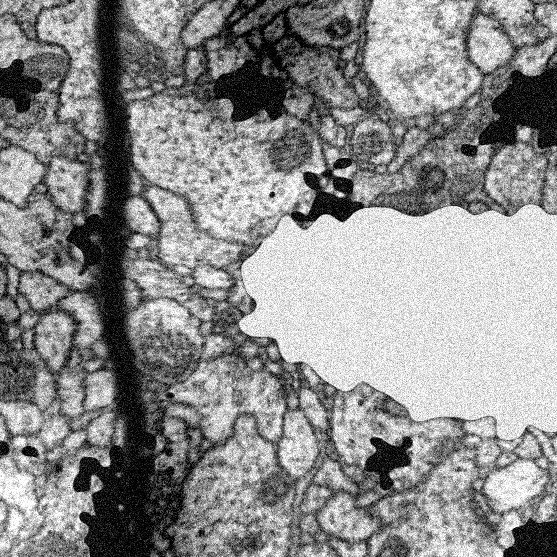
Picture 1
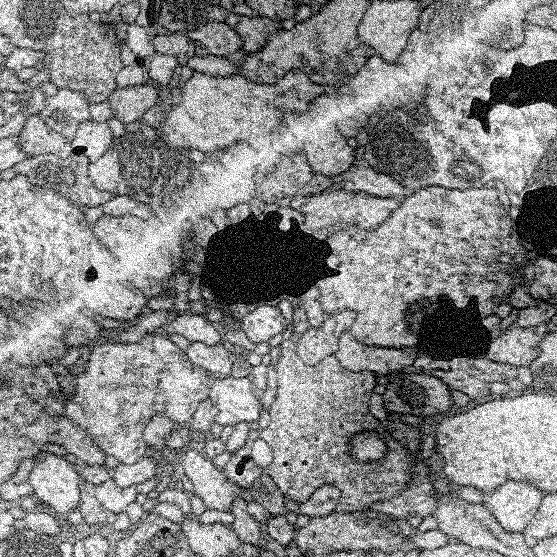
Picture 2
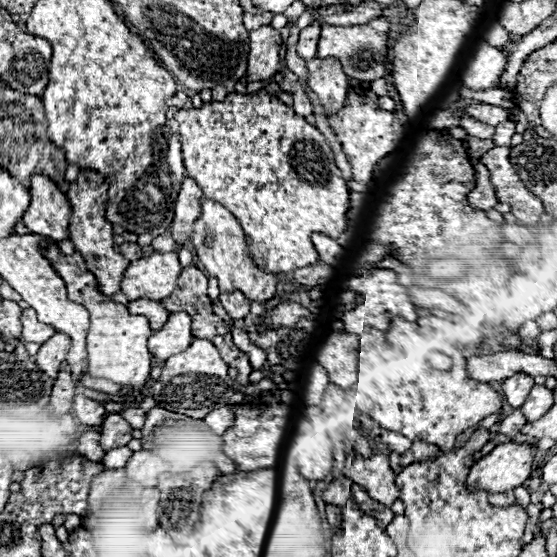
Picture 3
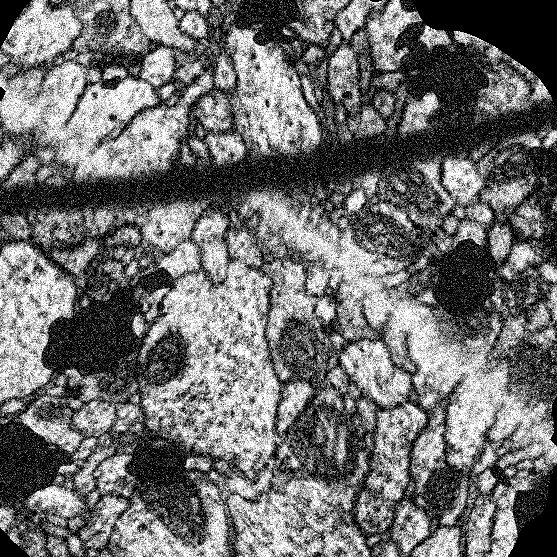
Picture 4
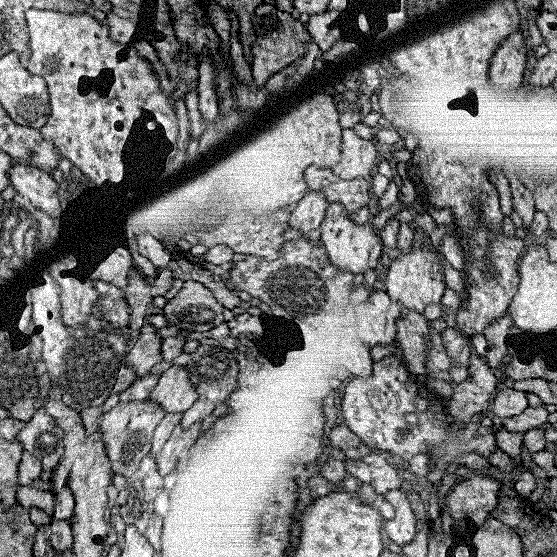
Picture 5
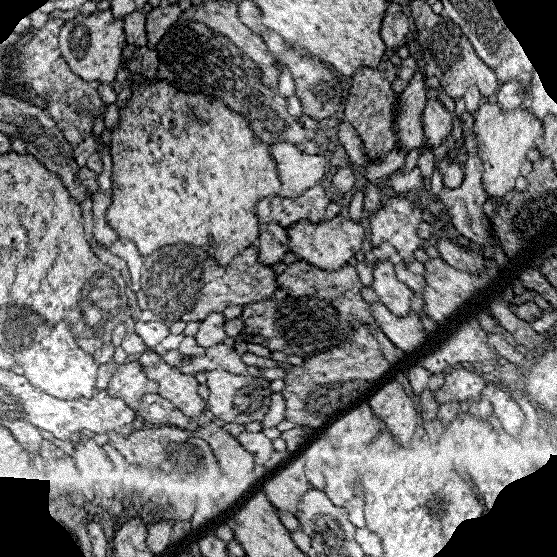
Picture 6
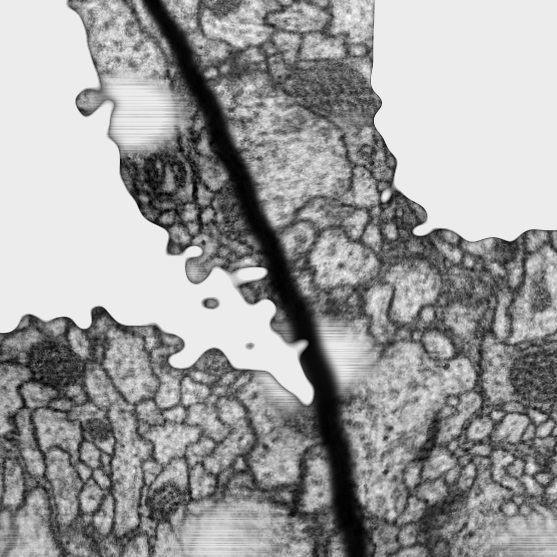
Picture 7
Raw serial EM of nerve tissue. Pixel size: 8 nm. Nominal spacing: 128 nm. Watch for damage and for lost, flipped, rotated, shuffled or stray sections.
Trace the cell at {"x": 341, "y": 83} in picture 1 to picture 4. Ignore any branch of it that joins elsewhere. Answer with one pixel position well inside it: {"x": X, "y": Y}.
{"x": 93, "y": 417}

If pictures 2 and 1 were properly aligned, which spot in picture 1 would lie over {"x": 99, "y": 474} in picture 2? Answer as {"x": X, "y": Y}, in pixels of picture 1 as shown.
{"x": 491, "y": 450}

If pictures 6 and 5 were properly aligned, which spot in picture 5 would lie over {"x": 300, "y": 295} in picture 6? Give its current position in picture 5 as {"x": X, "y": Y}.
{"x": 304, "y": 267}

